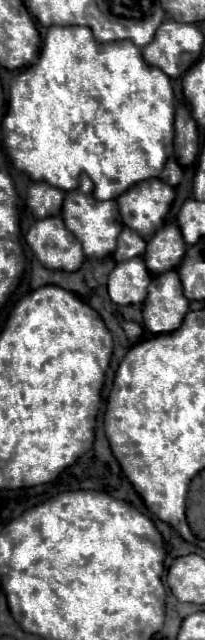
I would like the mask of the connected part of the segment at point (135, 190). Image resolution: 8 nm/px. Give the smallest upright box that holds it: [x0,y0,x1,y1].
[118,178,174,240]

